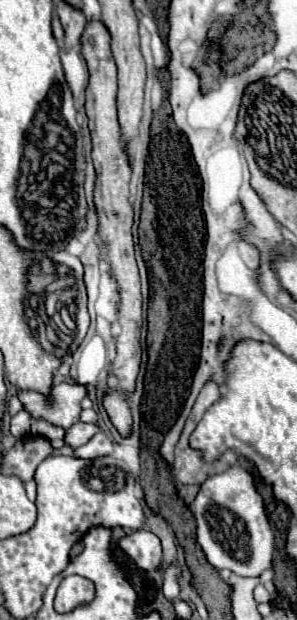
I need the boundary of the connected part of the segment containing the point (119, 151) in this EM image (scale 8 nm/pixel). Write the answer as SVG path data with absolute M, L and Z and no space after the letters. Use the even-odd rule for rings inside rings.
M89 20L85 26L85 34L81 36L81 54L89 68L89 86L87 86L87 102L85 110L89 116L89 130L93 138L93 166L97 172L95 182L95 206L99 214L99 234L107 242L111 272L121 284L121 304L119 304L119 334L117 334L117 356L113 362L113 374L121 380L123 392L111 392L105 396L103 406L117 426L117 430L127 436L131 432L131 412L123 394L133 392L135 378L139 372L141 346L139 346L139 330L141 330L141 292L139 292L139 274L133 254L133 206L131 206L131 164L129 154L125 150L125 138L121 138L121 126L117 122L117 66L113 62L113 54L109 50L109 30L101 20Z

